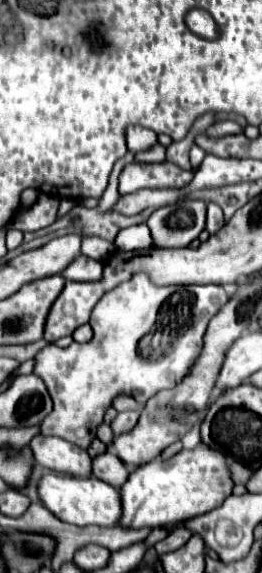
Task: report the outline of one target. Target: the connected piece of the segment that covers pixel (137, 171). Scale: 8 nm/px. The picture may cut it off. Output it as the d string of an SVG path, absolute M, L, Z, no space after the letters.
M131 163L119 177L119 195L127 195L139 189L163 189L163 187L185 187L193 179L193 171L185 171L173 163L141 165Z

